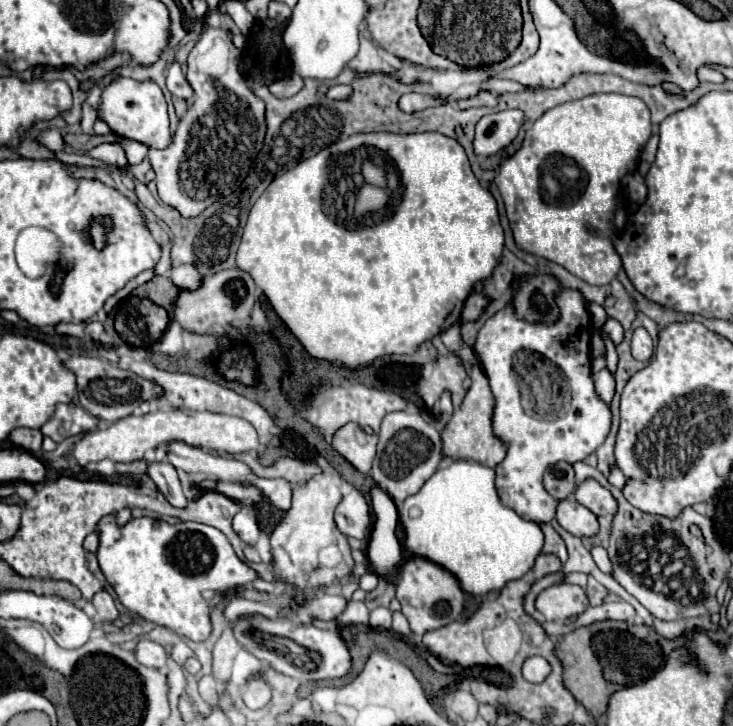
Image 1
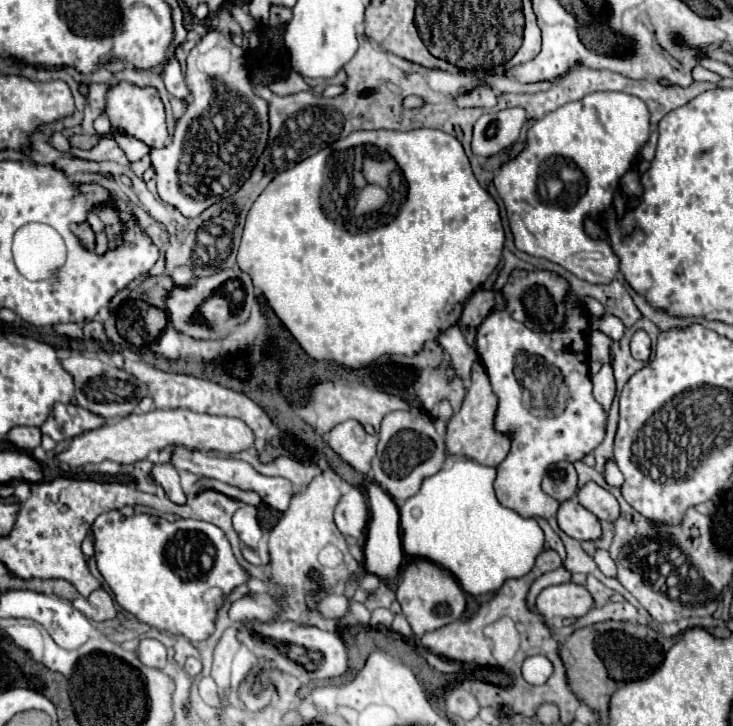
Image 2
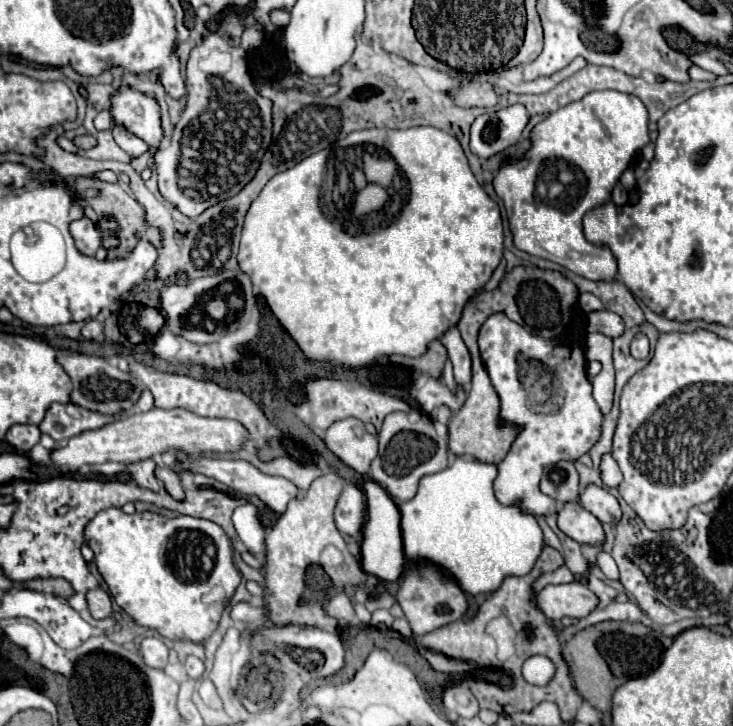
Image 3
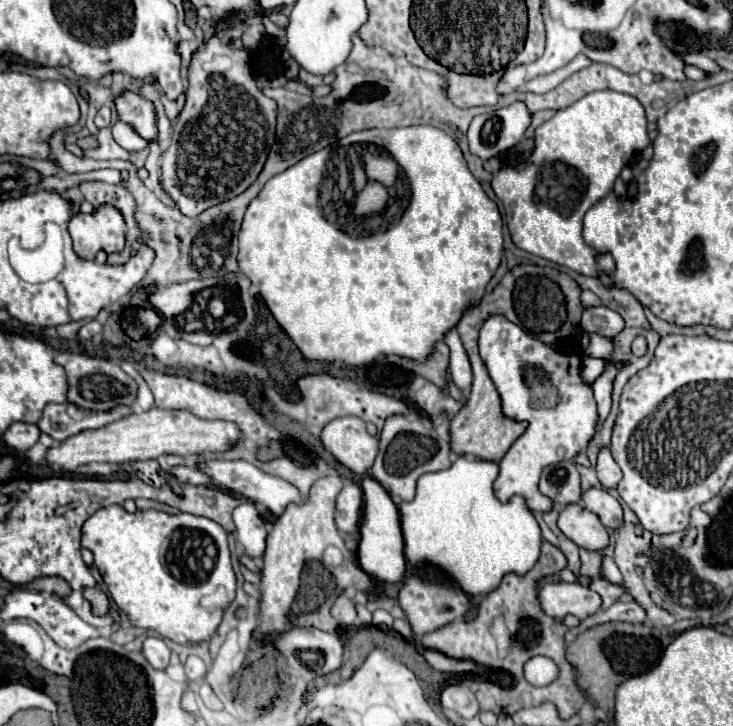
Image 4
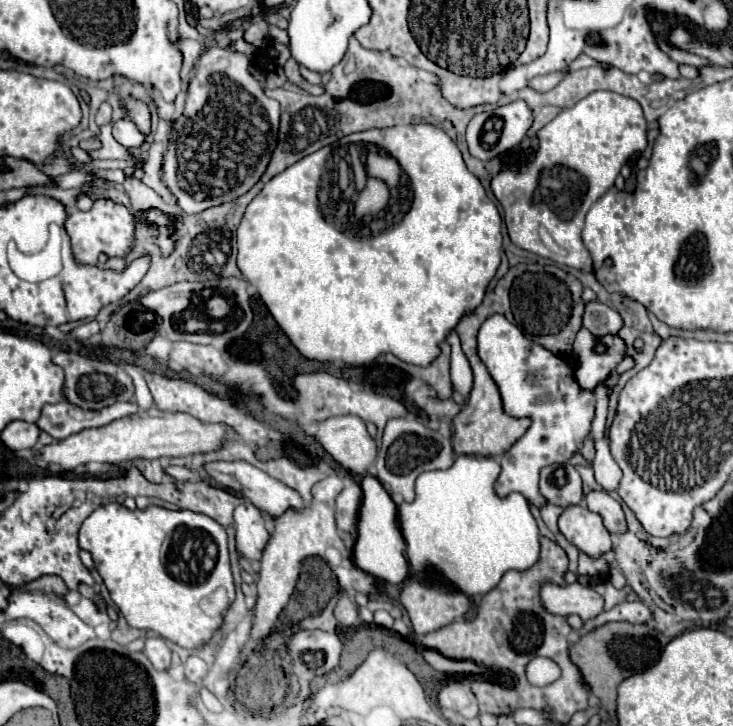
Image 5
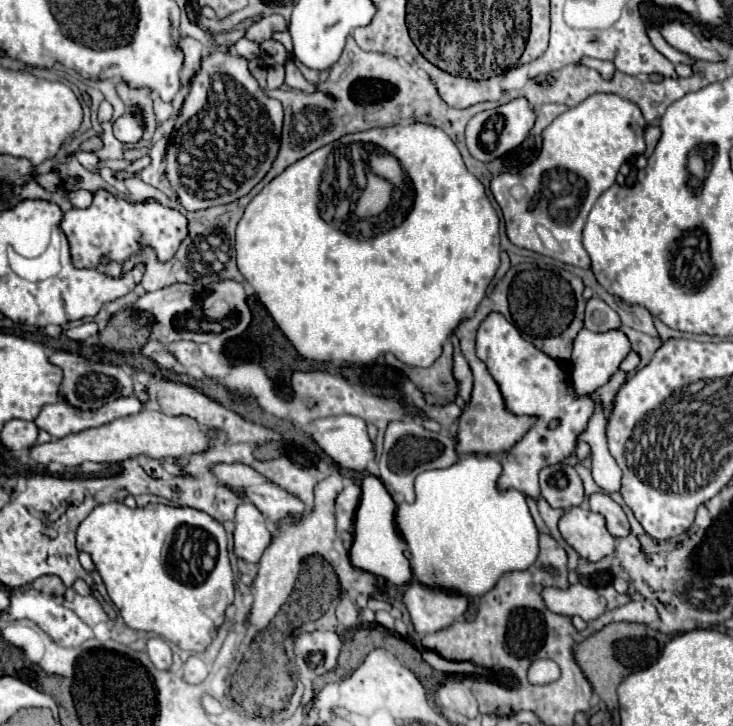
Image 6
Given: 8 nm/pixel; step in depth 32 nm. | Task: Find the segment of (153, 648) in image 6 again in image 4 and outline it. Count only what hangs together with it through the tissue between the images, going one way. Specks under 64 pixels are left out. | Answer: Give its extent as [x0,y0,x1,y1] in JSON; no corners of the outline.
[142,638,170,670]

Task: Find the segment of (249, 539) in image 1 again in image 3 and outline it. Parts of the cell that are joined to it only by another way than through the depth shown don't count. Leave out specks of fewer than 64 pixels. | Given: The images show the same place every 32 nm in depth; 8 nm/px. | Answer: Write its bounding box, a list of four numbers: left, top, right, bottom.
[234,504,264,554]

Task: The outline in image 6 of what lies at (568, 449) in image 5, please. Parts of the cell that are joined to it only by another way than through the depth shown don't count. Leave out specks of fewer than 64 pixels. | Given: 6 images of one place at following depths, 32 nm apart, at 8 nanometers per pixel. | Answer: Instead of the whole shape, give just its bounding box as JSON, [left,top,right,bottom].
[476,314,594,500]

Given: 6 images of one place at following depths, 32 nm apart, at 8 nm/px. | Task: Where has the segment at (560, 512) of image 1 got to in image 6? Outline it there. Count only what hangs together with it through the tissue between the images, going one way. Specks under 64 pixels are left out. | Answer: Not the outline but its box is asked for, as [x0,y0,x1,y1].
[558,506,614,562]

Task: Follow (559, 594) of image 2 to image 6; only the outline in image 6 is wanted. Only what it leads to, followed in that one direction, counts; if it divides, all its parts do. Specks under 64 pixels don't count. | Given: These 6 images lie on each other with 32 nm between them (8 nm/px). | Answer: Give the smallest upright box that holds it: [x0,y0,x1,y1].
[542,582,606,622]

